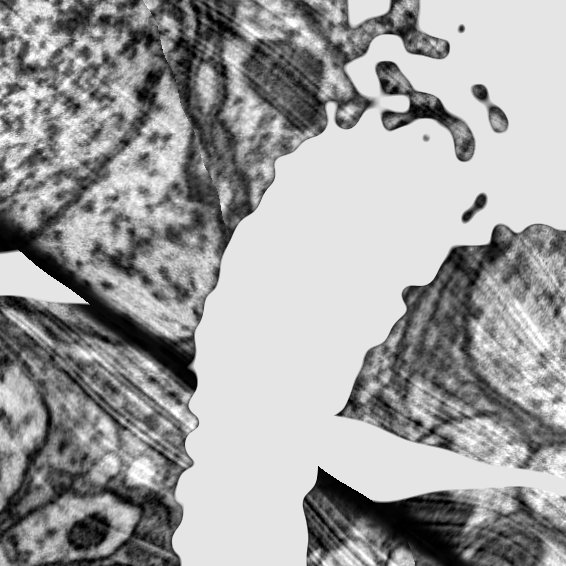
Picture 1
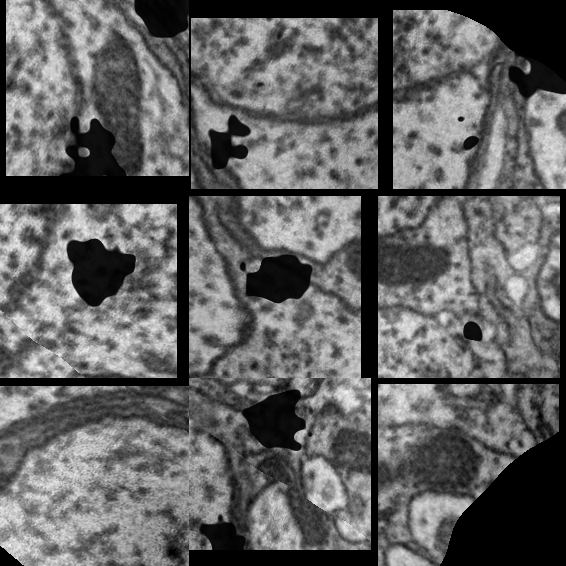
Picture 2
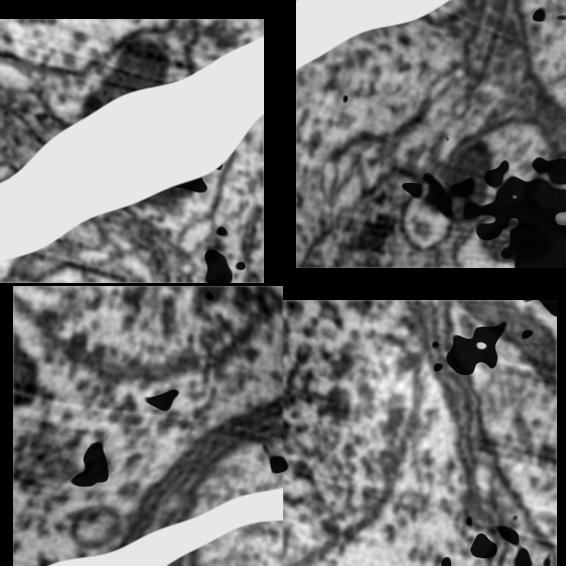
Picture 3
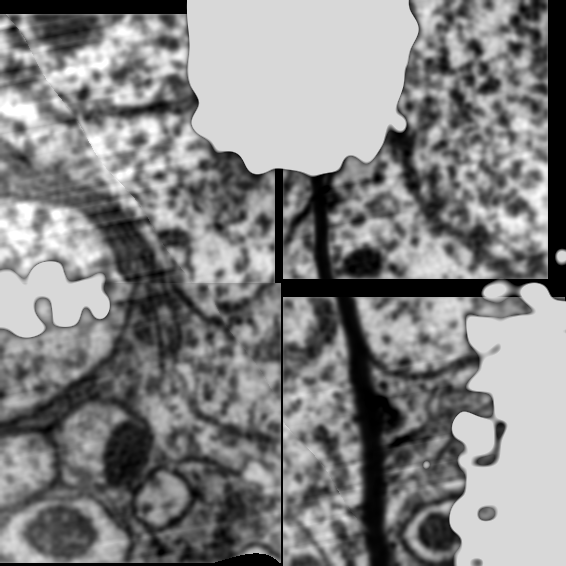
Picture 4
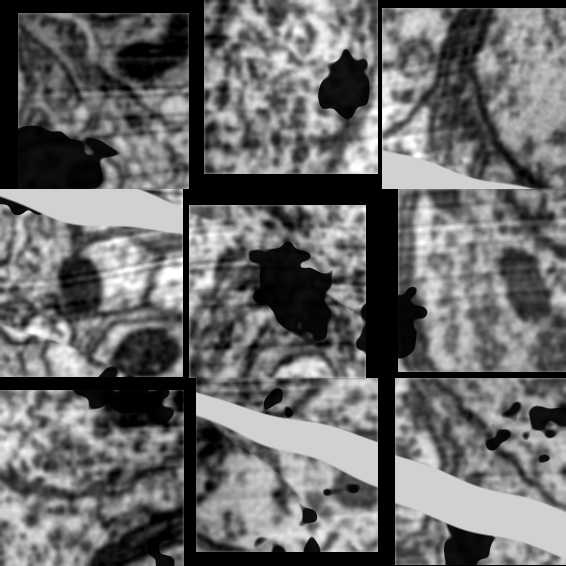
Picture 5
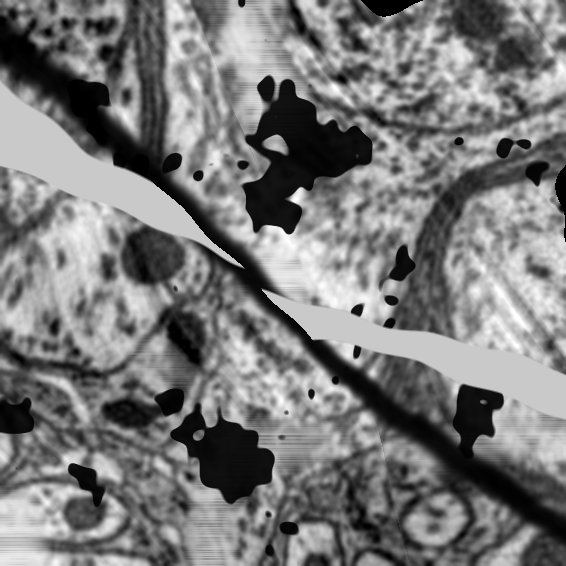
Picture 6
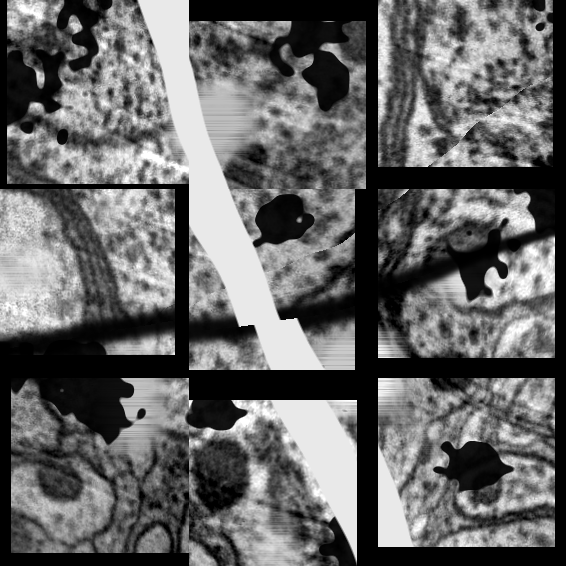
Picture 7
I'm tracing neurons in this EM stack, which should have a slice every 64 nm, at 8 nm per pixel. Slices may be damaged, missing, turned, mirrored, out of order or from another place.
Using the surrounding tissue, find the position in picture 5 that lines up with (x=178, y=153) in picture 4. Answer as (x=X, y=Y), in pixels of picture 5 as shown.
(x=24, y=536)

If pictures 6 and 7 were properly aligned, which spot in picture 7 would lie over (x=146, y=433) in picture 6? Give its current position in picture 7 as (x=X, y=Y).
(x=435, y=396)

